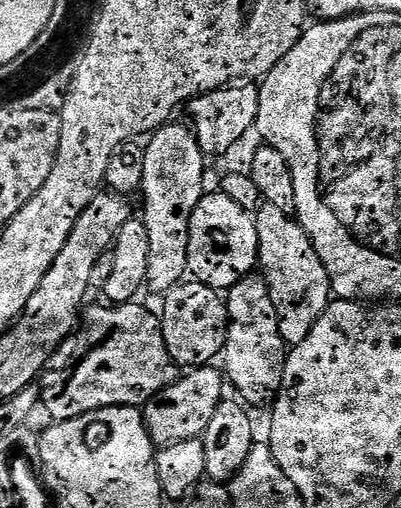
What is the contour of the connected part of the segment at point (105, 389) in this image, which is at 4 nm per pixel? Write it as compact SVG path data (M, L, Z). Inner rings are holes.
M138 301L102 305L88 305L85 310L87 334L99 343L80 362L78 359L74 363L75 390L69 391L67 398L59 398L58 393L52 392L45 404L52 409L56 422L73 420L110 406L142 408L180 377L180 367L169 356L163 323L156 311L154 314L146 310Z

